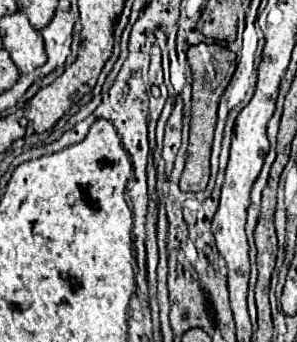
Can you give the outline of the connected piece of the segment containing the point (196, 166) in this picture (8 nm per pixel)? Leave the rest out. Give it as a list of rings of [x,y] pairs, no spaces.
[[[199,43],[189,47],[187,61],[191,65],[193,73],[193,103],[191,103],[191,133],[189,133],[189,151],[187,151],[187,165],[181,175],[179,187],[183,191],[205,191],[209,181],[209,157],[211,157],[211,143],[213,143],[213,131],[217,121],[217,105],[219,97],[223,95],[225,87],[229,85],[237,61],[235,53],[221,45],[207,45]]]

